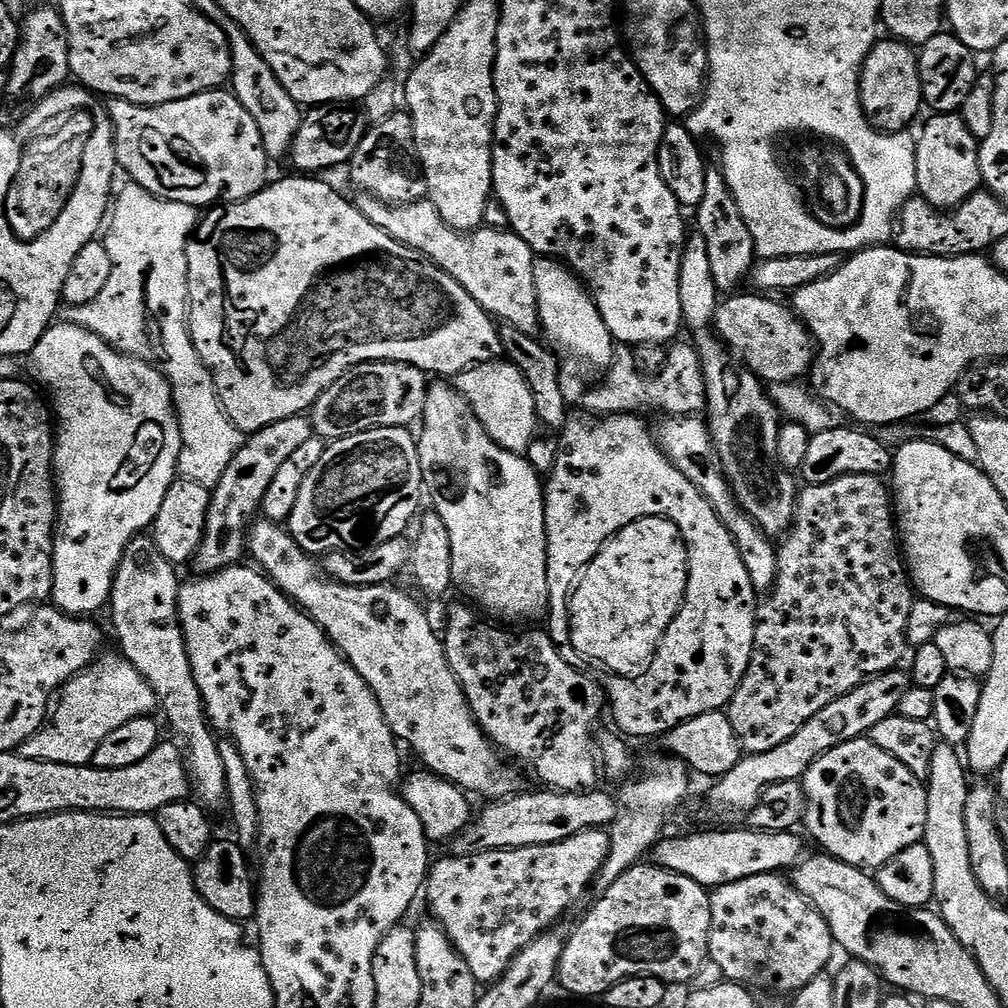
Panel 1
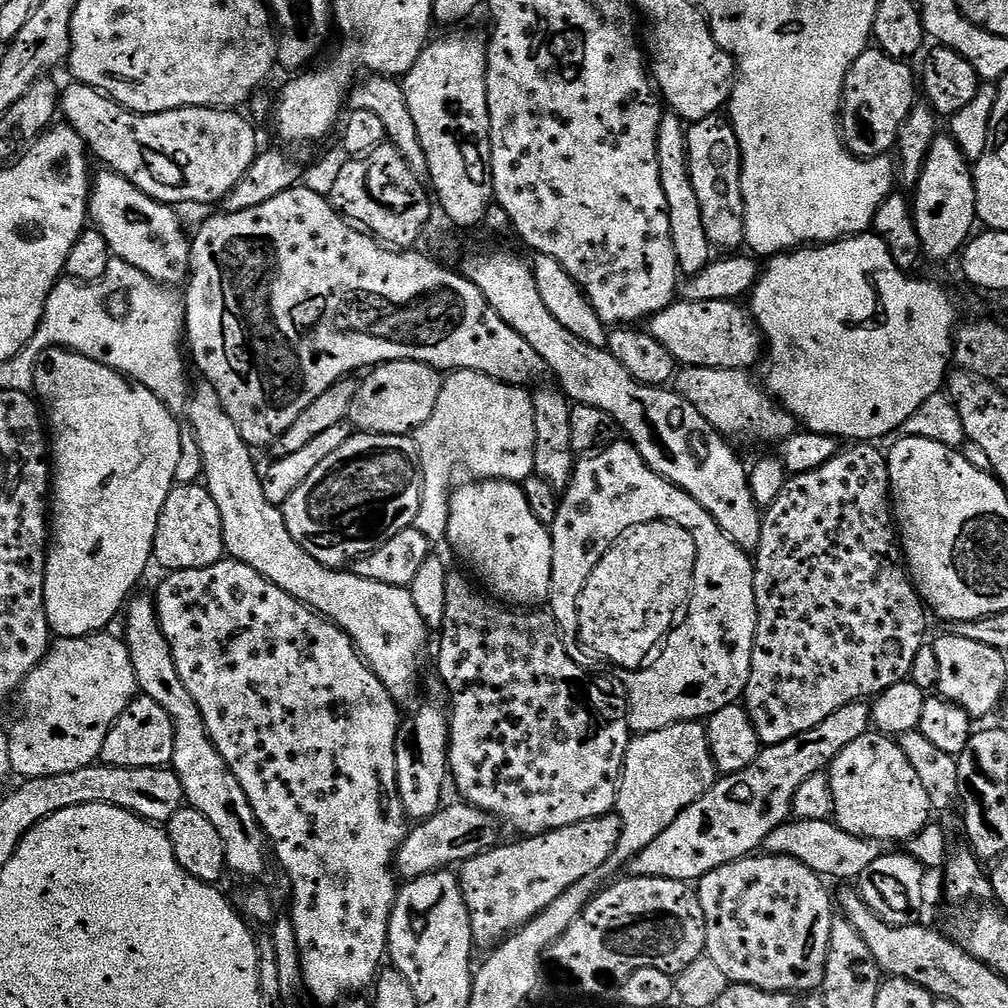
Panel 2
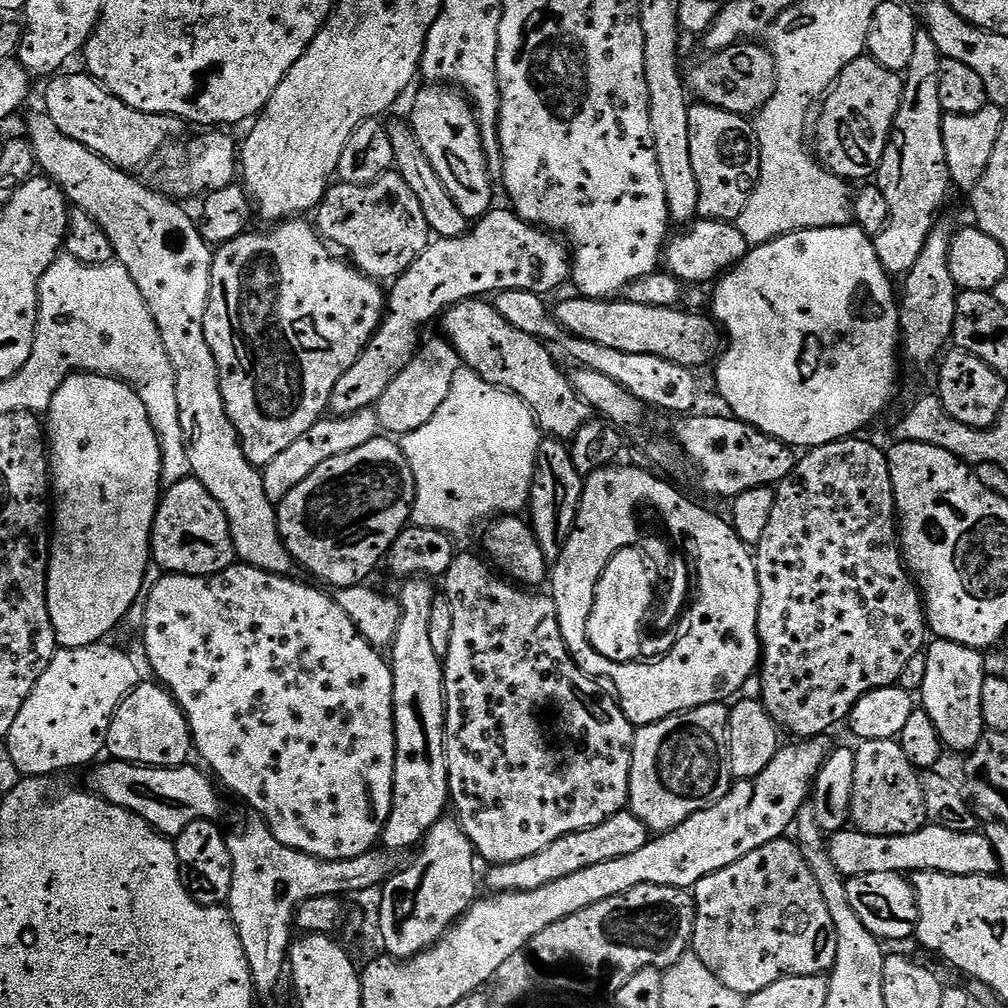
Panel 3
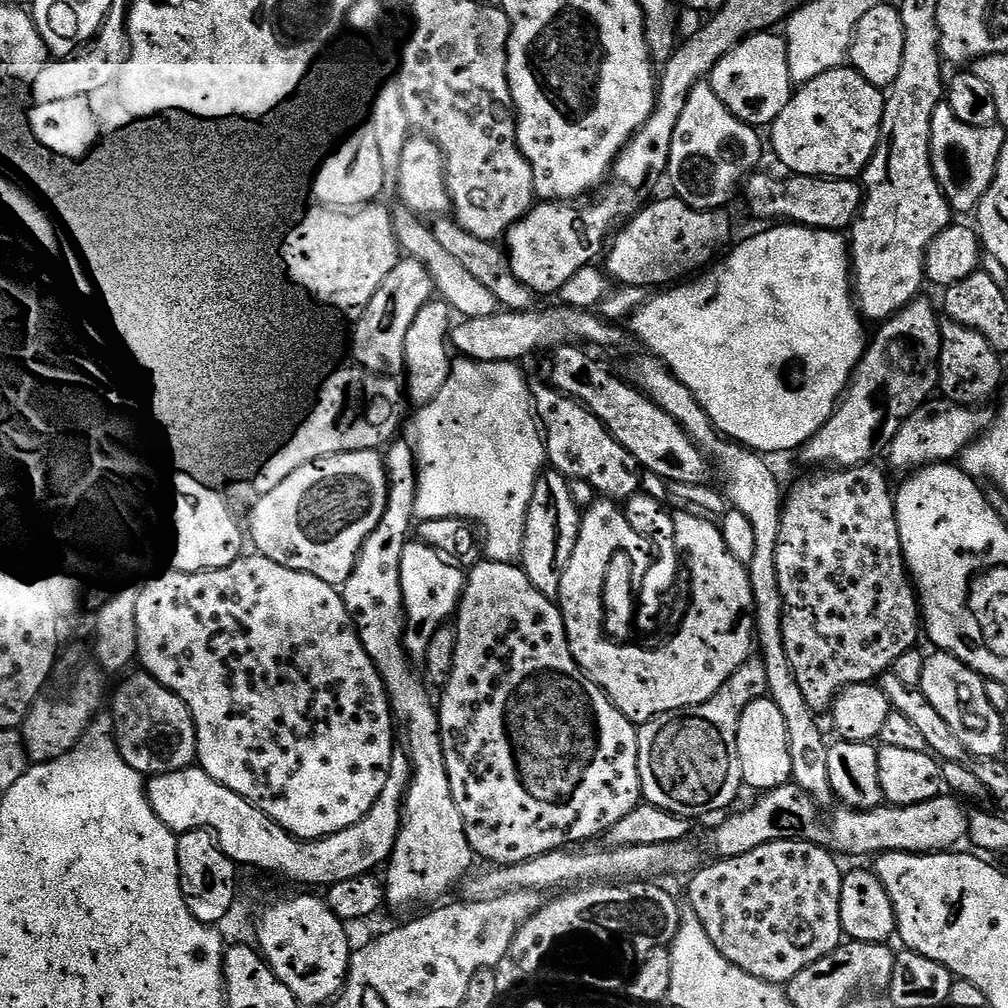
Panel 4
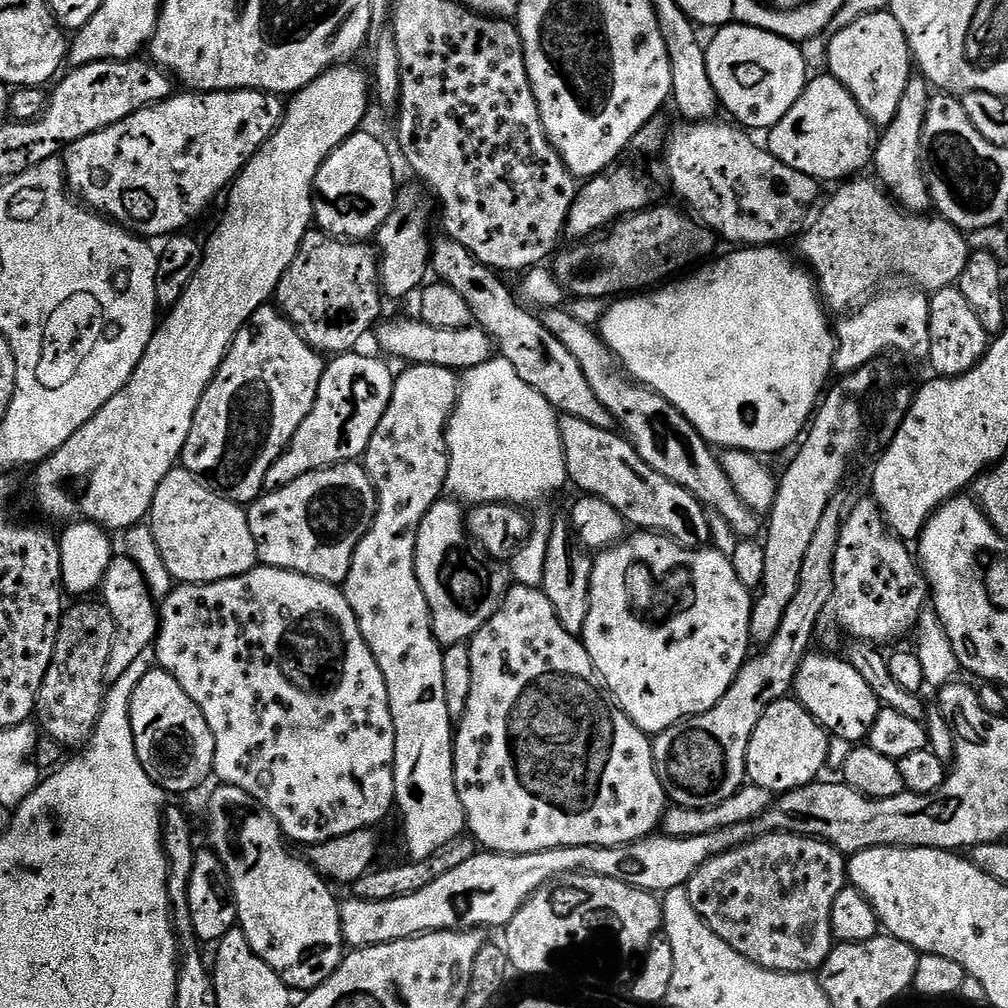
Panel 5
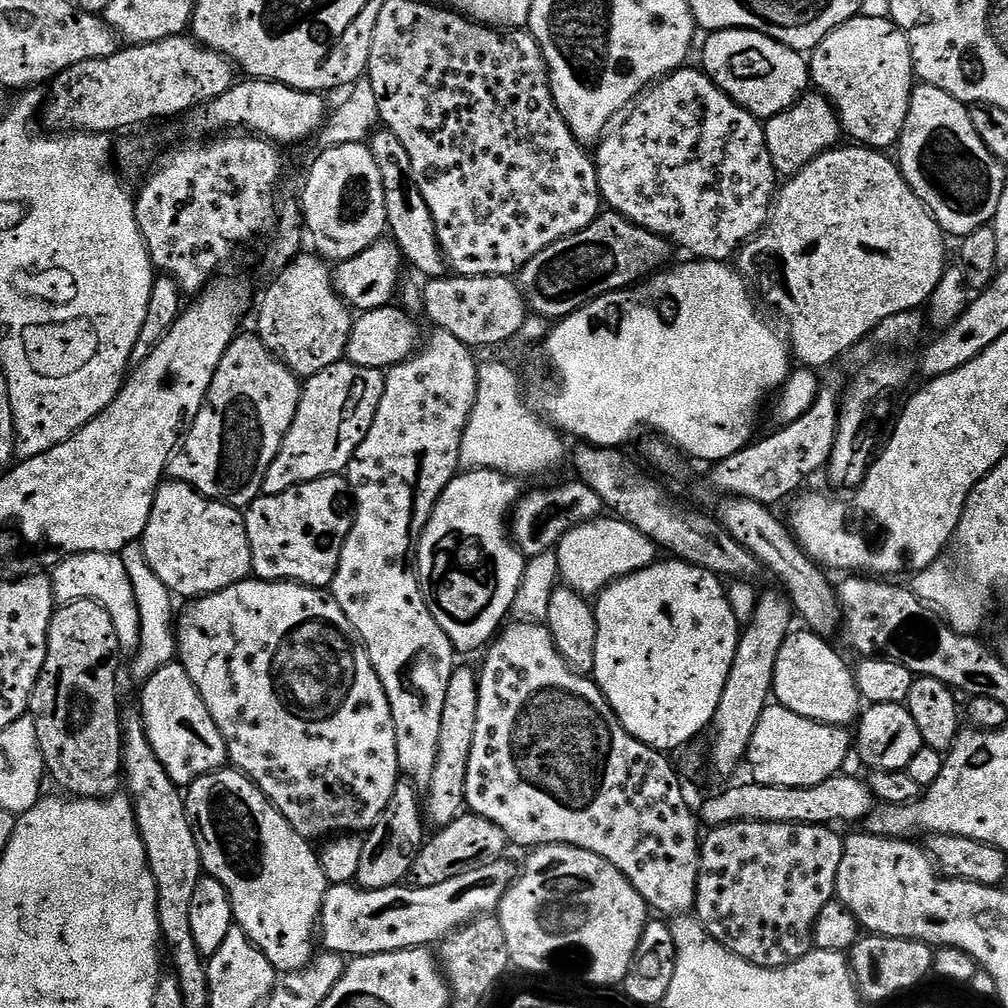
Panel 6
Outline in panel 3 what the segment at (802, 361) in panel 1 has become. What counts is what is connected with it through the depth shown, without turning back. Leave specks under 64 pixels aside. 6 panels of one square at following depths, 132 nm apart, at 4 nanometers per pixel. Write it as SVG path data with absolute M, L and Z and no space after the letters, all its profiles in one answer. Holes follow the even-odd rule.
M625 298L615 302L575 299L555 305L555 318L567 332L596 342L598 346L610 346L610 350L622 350L626 354L654 354L693 370L700 370L707 360L715 361L721 351L722 332L711 315L699 316L696 312L683 312L683 307L680 306L659 308L634 305Z

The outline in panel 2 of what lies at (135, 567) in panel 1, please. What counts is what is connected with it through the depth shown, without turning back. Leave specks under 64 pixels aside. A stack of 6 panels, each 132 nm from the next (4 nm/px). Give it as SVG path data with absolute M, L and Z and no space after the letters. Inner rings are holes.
M139 596L126 608L126 643L134 662L139 691L154 698L154 702L158 702L174 722L174 758L171 767L182 782L187 803L196 808L198 814L206 814L206 818L210 818L214 825L214 830L218 830L227 867L231 871L233 868L240 876L260 876L268 868L270 841L250 806L250 798L246 798L246 790L242 790L238 778L232 773L232 767L224 761L222 754L218 754L214 742L210 742L204 719L198 710L198 702L190 698L190 690L186 690L186 686L182 686L182 678L178 678L170 646L156 617L155 603L149 597L147 600L146 597Z

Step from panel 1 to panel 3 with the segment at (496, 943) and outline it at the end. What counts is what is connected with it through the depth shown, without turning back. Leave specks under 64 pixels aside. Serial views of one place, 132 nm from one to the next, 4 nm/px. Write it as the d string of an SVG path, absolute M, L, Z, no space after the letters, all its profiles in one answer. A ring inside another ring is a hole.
M631 810L615 812L606 822L598 822L598 826L590 826L586 830L578 830L550 842L546 850L538 850L538 854L530 854L530 858L522 858L518 862L491 865L487 870L488 877L483 877L482 884L488 887L489 893L525 892L538 890L538 886L546 886L546 882L558 882L558 878L566 878L566 874L575 874L578 870L586 870L586 866L598 866L598 862L610 862L610 858L623 858L625 854L634 854L642 850L650 839L648 827L637 818Z

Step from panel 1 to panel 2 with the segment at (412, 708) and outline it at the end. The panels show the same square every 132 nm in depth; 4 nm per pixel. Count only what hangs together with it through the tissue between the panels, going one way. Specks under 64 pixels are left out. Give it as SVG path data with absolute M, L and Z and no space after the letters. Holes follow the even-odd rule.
M207 382L191 389L188 398L186 417L196 427L196 448L200 451L199 467L202 469L202 484L214 498L218 506L218 514L222 514L222 534L224 535L224 551L231 559L248 564L262 578L266 578L274 586L278 586L286 594L290 594L298 602L308 608L327 616L351 637L353 644L359 649L361 656L368 662L369 668L376 677L388 687L388 693L398 702L404 702L412 696L412 687L416 684L416 672L412 667L416 664L416 647L424 640L426 629L422 622L422 614L414 606L414 598L408 588L390 586L386 582L374 582L370 578L362 578L354 570L337 570L328 568L318 562L294 538L290 538L290 530L286 530L283 511L277 505L266 502L266 494L262 490L261 473L256 472L256 464L252 461L253 449L238 434L238 426L234 426L230 414L222 406L222 398L218 398L218 390Z

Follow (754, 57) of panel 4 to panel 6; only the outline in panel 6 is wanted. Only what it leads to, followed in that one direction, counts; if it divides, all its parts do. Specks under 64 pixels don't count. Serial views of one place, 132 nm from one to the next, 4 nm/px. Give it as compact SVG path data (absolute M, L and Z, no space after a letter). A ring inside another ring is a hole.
M724 28L711 33L704 44L703 71L738 106L761 122L792 107L810 84L810 64L801 53L784 44L751 32L748 28Z

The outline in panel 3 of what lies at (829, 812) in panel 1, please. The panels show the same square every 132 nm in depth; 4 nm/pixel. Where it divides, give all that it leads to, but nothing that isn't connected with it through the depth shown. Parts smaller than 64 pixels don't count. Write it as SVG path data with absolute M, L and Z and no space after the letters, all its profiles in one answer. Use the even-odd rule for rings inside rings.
M899 739L895 740L865 740L855 745L856 753L856 794L854 797L854 812L864 819L863 827L869 832L912 832L915 828L924 827L928 820L926 806L925 781L918 771L917 765L906 754Z

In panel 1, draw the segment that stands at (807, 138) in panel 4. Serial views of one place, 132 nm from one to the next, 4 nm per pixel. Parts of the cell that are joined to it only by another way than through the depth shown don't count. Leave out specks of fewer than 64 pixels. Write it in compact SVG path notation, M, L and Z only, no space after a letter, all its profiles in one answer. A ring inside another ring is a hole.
M877 39L860 72L860 104L873 128L894 133L911 129L920 108L925 107L917 53L901 40Z

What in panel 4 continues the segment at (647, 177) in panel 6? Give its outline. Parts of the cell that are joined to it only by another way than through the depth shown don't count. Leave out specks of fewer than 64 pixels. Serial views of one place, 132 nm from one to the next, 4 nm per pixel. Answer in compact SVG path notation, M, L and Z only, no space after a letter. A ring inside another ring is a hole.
M753 174L746 181L746 193L748 192L748 204L752 212L764 222L791 222L803 224L805 228L825 228L831 232L851 229L856 223L861 209L864 207L866 192L856 180L828 180L824 176L798 176L789 175L789 180L779 180L776 176L760 176Z

